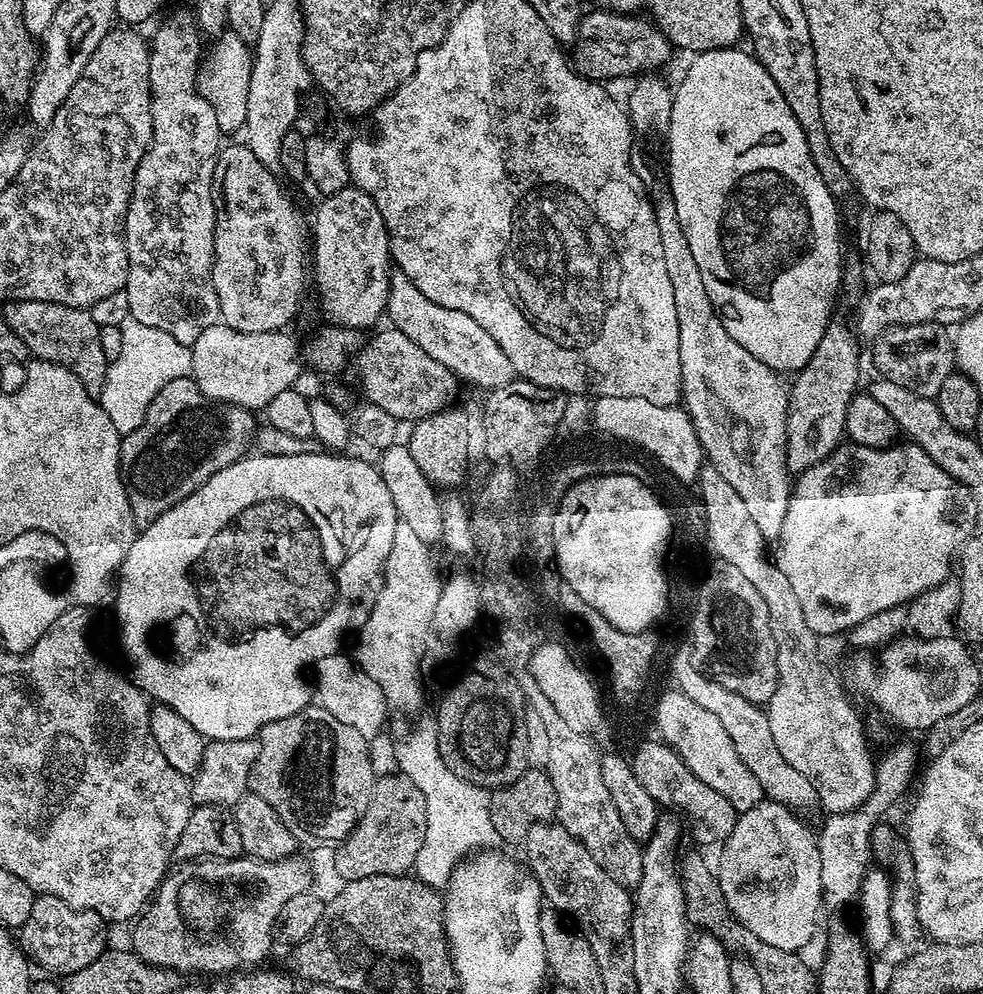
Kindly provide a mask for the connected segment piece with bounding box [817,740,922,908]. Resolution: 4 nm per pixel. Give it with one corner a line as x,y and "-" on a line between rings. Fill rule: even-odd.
904,740
893,748
885,750
884,754
875,763
875,789
867,796
866,802
852,811
831,813
822,830
819,829
817,844
819,846
819,862
822,863
822,890
821,899
828,907
840,908
848,902
855,901
859,895
865,874
871,865
870,846
874,838
878,821
895,800
903,798
908,787
912,784
912,775
921,767
922,752
910,741

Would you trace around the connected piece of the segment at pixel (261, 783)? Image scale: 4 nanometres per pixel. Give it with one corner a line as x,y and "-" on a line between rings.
303,708
298,714
290,714
290,718
278,718
278,722
270,722
260,728
258,754
248,779
249,789
270,805
282,826
286,826
286,830
290,830
301,845
335,845
345,840
362,818
378,780
378,774
372,769
372,760
368,757
368,744
369,741
358,734
358,730
338,722
338,718
334,718
325,708

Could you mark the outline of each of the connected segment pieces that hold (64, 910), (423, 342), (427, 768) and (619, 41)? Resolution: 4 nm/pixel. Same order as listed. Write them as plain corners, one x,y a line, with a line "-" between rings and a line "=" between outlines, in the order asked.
37,895
30,906
26,922
18,929
18,943
29,961
41,964
52,972
67,974
90,966
94,958
106,951
104,944
106,921
94,910
75,908
57,896
=
396,270
391,273
388,281
388,306
386,316
391,327
397,328
414,346
422,346
434,362
442,362
456,375
457,381
473,384
476,388
491,390
506,386
512,382
516,376
514,366
510,358
506,358
506,353
502,351
502,346
474,322
474,318
469,318
461,312
451,312
449,308
438,306
438,302
430,302
422,290
418,290
406,274
=
400,716
393,724
391,721
390,726
400,735
400,743
396,746
399,775
412,782
425,798
425,834
421,849
418,850
414,875
424,884
440,890
447,885
450,874
461,860
477,850
487,849
491,845
488,843
497,839
490,822
490,796
485,789
458,778
458,774
452,774
448,766
442,765
436,730
431,719
411,727
=
595,10
580,17
580,34
575,47
580,48
580,61
575,61
575,71
597,82
620,80
623,76
636,78
651,70
660,70
674,55
672,43
651,19
640,14
625,14
611,10

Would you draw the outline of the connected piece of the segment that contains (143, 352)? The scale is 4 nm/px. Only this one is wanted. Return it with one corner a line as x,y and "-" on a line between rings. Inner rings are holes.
128,318
119,325
122,336
122,352
108,365
106,382
98,393
102,410
106,410
106,418
110,418
114,430
123,438
133,435
142,426
142,418
146,418
146,410
150,410
150,402
166,386
176,378
189,375
192,370
191,347
166,334
160,327
145,326
142,322

